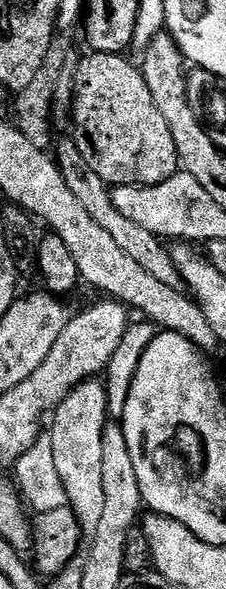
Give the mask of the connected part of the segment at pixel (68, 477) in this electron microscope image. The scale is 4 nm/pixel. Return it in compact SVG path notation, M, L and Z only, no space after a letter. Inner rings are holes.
M99 380L82 382L65 396L65 400L50 415L49 437L53 444L53 460L65 484L65 496L69 509L77 516L83 538L97 536L97 524L105 508L105 488L101 481L101 440L109 421L107 390Z

